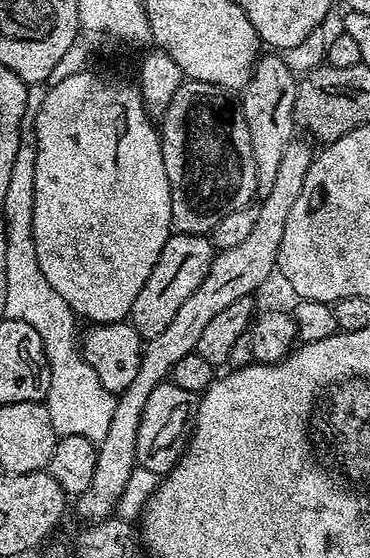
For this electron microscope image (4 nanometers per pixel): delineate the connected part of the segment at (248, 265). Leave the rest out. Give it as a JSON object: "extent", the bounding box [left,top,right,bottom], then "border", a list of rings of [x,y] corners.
{"extent":[74,139,314,522],"border":[[[294,139],[286,147],[286,151],[282,151],[274,187],[270,187],[270,195],[259,202],[258,220],[254,222],[250,235],[243,243],[219,250],[213,256],[210,271],[206,271],[206,279],[202,279],[198,291],[194,291],[194,295],[190,295],[190,299],[186,299],[186,303],[178,307],[174,319],[170,319],[169,325],[159,335],[147,338],[140,354],[138,375],[134,375],[134,383],[130,383],[130,387],[123,389],[117,396],[114,417],[107,429],[106,439],[102,440],[96,450],[94,479],[90,482],[90,487],[86,487],[86,491],[75,498],[74,505],[81,522],[101,521],[115,514],[116,504],[123,497],[126,483],[137,467],[138,423],[142,419],[142,407],[146,407],[150,391],[171,378],[172,368],[174,363],[178,363],[178,359],[186,359],[186,355],[195,353],[198,338],[210,324],[210,319],[218,315],[218,311],[230,307],[230,303],[238,303],[238,299],[252,297],[255,289],[262,288],[267,283],[268,276],[277,268],[282,231],[286,231],[286,219],[290,219],[290,211],[298,195],[302,195],[302,183],[306,183],[306,171],[310,171],[314,156],[314,149],[311,149],[313,146],[305,141]]]}

